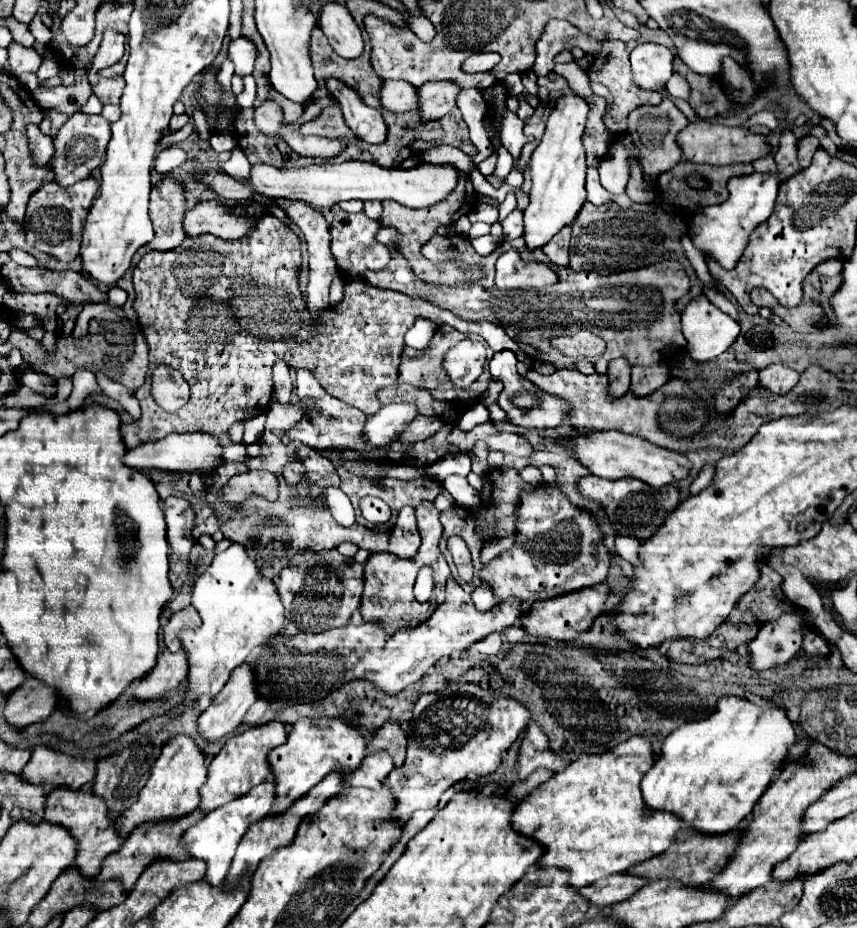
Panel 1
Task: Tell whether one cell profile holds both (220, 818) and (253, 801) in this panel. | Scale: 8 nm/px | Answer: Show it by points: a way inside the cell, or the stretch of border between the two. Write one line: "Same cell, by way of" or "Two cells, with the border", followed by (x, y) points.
Same cell, by way of (220, 814)

